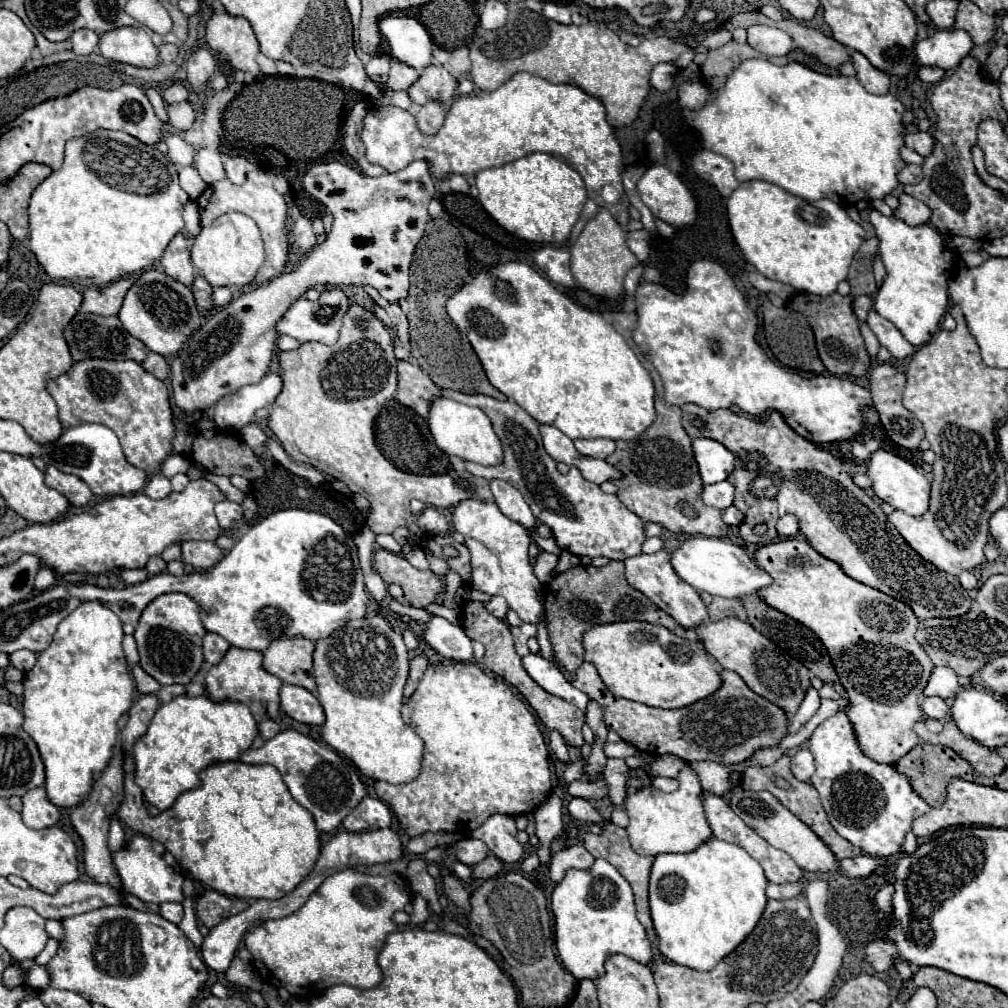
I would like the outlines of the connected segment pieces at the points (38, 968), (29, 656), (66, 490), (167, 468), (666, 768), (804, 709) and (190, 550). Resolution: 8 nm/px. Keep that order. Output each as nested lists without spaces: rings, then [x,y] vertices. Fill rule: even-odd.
[[[26,959],[26,961],[20,961],[16,965],[26,973],[24,985],[30,987],[32,991],[44,991],[50,987],[50,973],[44,965],[36,965],[34,959]]]
[[[22,649],[22,651],[10,653],[10,665],[22,673],[28,673],[34,667],[34,663],[36,663],[36,653],[32,653],[32,651]]]
[[[56,467],[46,469],[46,485],[62,493],[74,507],[84,507],[92,499],[92,491],[82,479],[78,479],[76,475],[66,475]]]
[[[172,453],[170,457],[164,459],[162,463],[162,475],[164,477],[174,477],[176,473],[186,473],[190,467],[190,461],[184,457],[184,455],[178,455],[178,453]]]
[[[660,755],[654,759],[654,763],[650,765],[650,773],[648,775],[660,775],[660,777],[676,777],[678,771],[684,767],[686,763],[674,755]]]
[[[810,687],[810,691],[806,693],[806,699],[802,701],[800,709],[796,711],[796,715],[788,721],[788,727],[786,727],[786,733],[788,735],[794,735],[800,731],[800,727],[816,713],[816,709],[820,707],[820,697],[818,697],[818,691],[814,687]]]
[[[182,541],[182,561],[196,567],[208,569],[222,559],[222,549],[214,541]]]

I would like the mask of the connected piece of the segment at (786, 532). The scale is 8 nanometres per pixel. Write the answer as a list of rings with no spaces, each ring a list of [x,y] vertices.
[[[784,515],[778,519],[776,523],[776,531],[782,535],[782,537],[794,537],[798,533],[798,519],[794,515]]]

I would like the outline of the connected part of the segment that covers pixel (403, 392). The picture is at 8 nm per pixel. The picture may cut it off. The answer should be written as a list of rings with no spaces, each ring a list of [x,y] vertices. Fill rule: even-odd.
[[[398,361],[398,393],[396,399],[414,409],[418,415],[426,417],[430,407],[430,399],[440,395],[440,389],[432,383],[432,379],[412,361]]]

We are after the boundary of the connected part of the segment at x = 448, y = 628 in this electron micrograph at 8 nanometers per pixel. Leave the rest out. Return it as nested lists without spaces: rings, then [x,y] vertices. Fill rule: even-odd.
[[[432,617],[424,625],[424,639],[444,659],[452,661],[472,659],[472,641],[468,639],[460,625],[452,625],[444,617]]]

